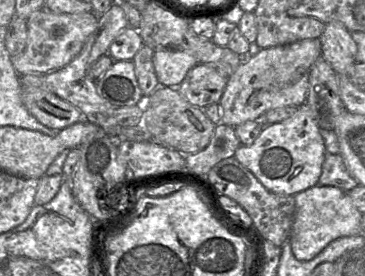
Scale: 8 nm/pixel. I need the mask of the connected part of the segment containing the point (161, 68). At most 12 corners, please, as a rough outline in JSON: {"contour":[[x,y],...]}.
{"contour":[[155,49],[159,85],[178,87],[198,60],[181,49]]}

